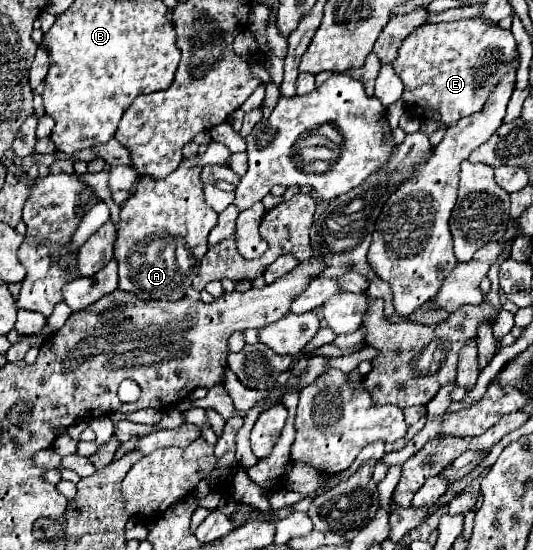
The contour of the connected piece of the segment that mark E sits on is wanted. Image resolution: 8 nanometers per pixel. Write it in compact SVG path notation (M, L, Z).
M482 20L440 22L440 24L424 24L424 26L420 26L420 28L416 28L416 30L414 30L414 32L402 42L402 46L400 46L400 50L398 50L398 58L396 58L396 62L394 62L394 72L398 74L398 78L400 78L402 84L404 84L402 100L404 100L404 104L406 104L406 110L414 112L420 120L432 118L432 120L436 120L436 122L442 122L444 126L454 126L460 118L470 116L470 114L476 114L478 110L482 110L482 106L484 106L484 102L486 102L490 90L498 84L498 78L502 78L502 74L504 74L506 70L510 70L510 64L512 64L512 56L514 56L514 52L516 52L516 40L514 40L512 32L510 32L510 30L502 30L500 26L486 26Z

